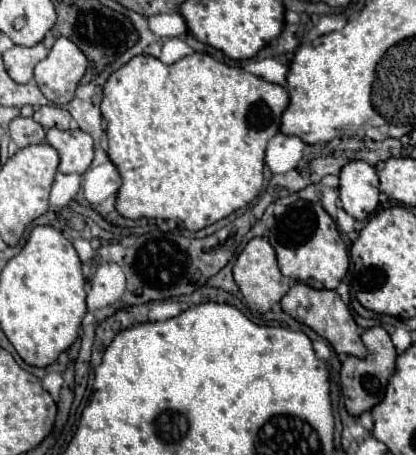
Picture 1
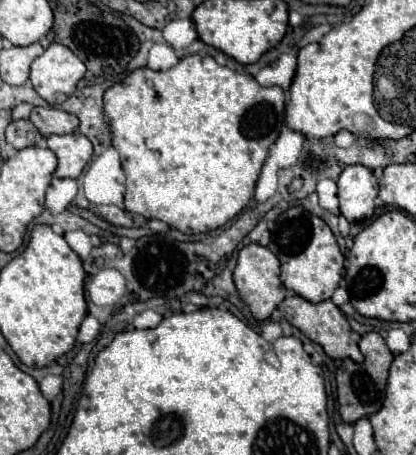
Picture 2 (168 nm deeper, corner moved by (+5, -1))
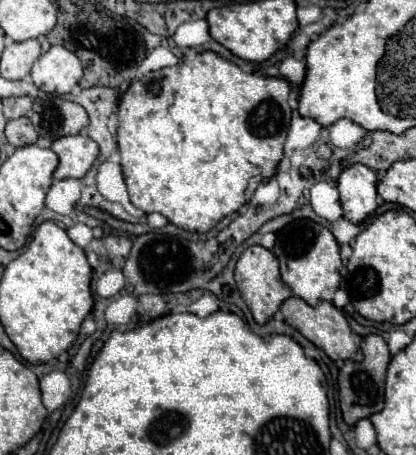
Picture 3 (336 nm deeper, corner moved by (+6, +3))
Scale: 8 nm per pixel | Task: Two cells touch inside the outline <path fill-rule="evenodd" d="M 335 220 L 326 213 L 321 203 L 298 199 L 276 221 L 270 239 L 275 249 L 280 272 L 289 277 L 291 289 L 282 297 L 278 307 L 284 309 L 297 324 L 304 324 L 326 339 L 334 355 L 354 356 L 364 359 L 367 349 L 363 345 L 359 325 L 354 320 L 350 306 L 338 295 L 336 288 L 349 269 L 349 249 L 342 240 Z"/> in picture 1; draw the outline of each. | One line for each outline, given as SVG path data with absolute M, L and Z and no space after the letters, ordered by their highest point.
M298 199L295 203L292 203L286 209L286 213L276 221L276 227L272 229L272 235L268 237L270 239L269 243L275 249L277 263L282 275L289 277L292 283L305 283L309 287L319 290L336 290L347 275L350 262L349 249L340 237L342 232L336 225L335 220L326 213L321 203L305 201L305 199Z
M292 283L291 289L282 297L278 307L284 309L290 317L296 319L297 324L304 324L313 329L317 335L326 339L333 348L334 355L354 356L364 359L367 349L363 345L359 325L354 320L350 306L338 295L336 290L314 289L305 283Z

